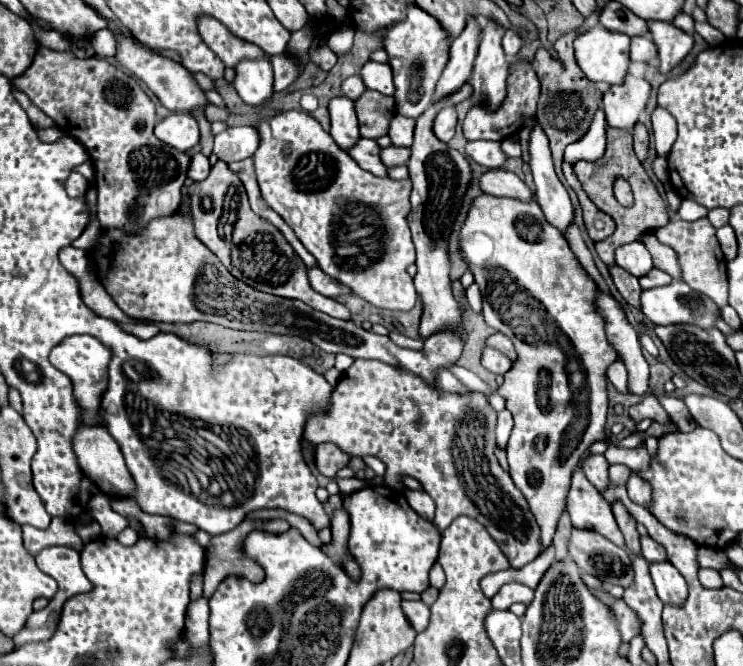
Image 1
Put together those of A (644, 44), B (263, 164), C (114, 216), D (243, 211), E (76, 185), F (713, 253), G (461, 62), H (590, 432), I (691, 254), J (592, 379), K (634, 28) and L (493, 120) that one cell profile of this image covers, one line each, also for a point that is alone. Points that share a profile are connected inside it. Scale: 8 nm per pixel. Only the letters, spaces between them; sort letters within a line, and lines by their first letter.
A
B
C
D
E
F I
G
H J
K
L

